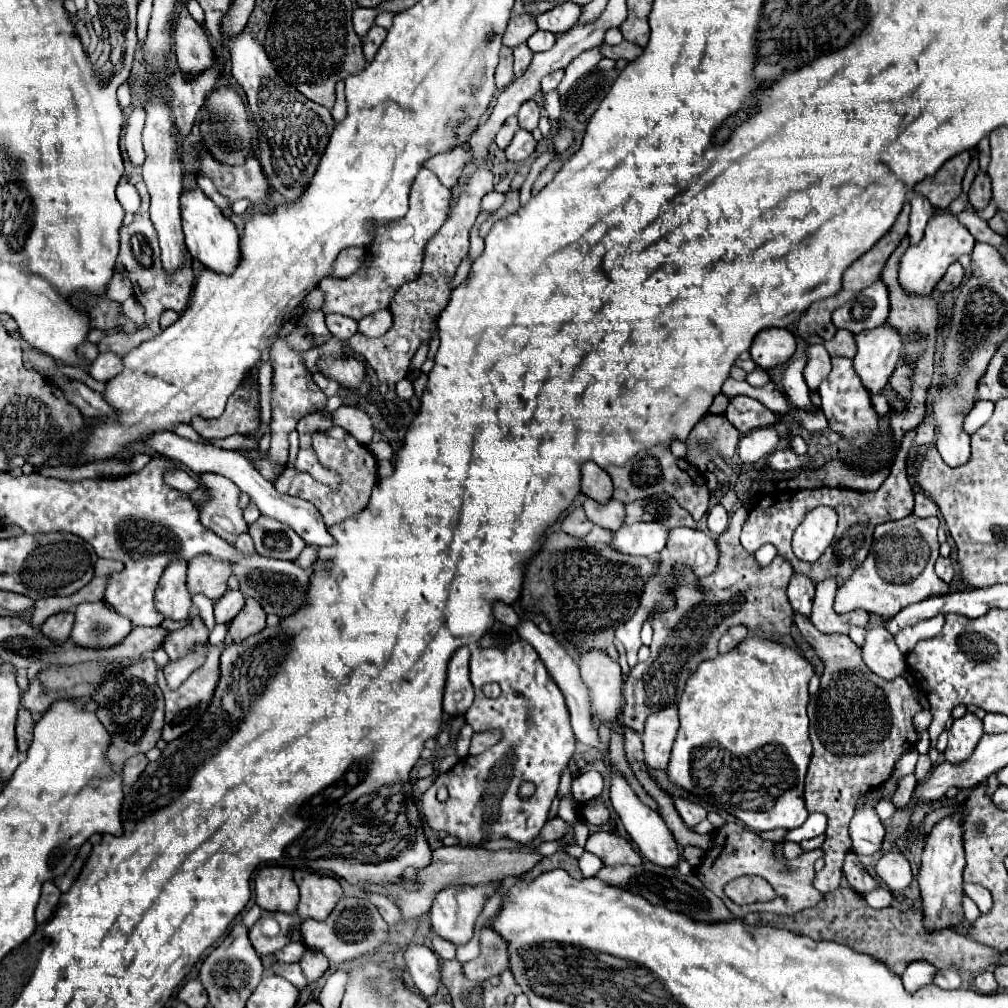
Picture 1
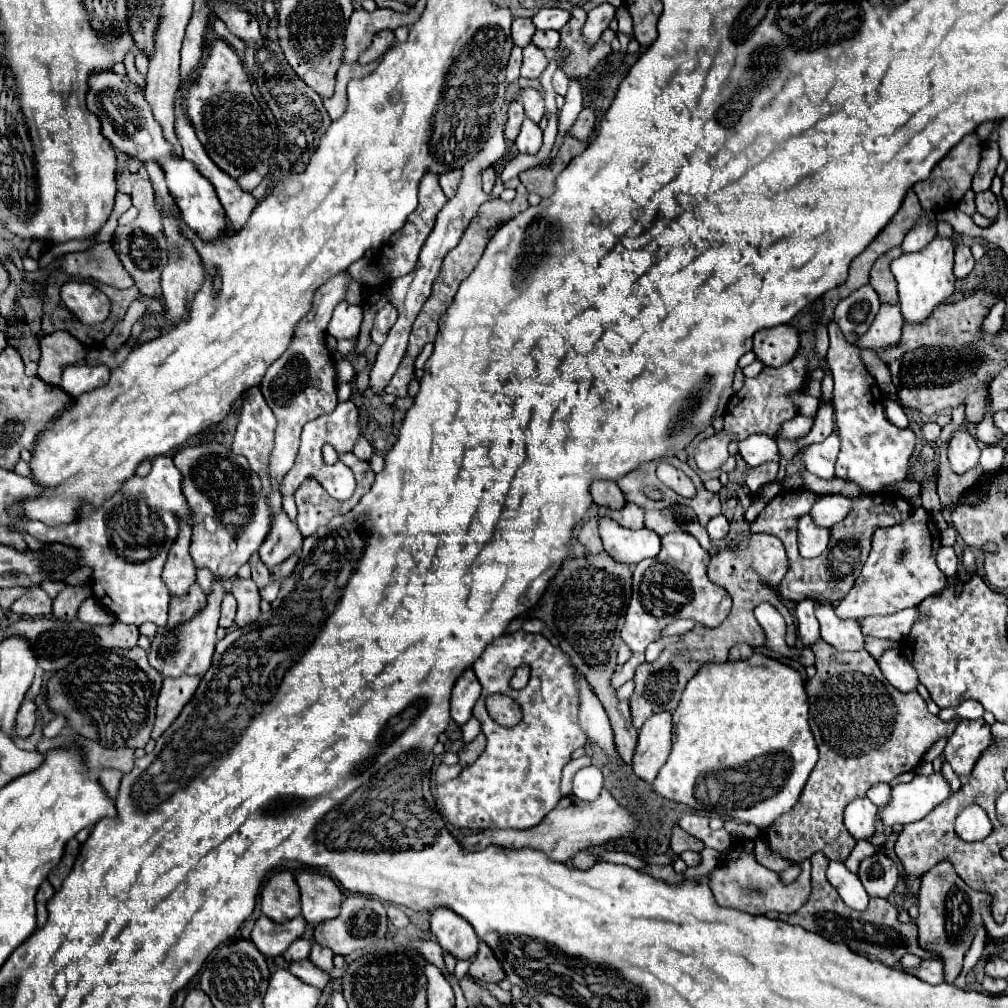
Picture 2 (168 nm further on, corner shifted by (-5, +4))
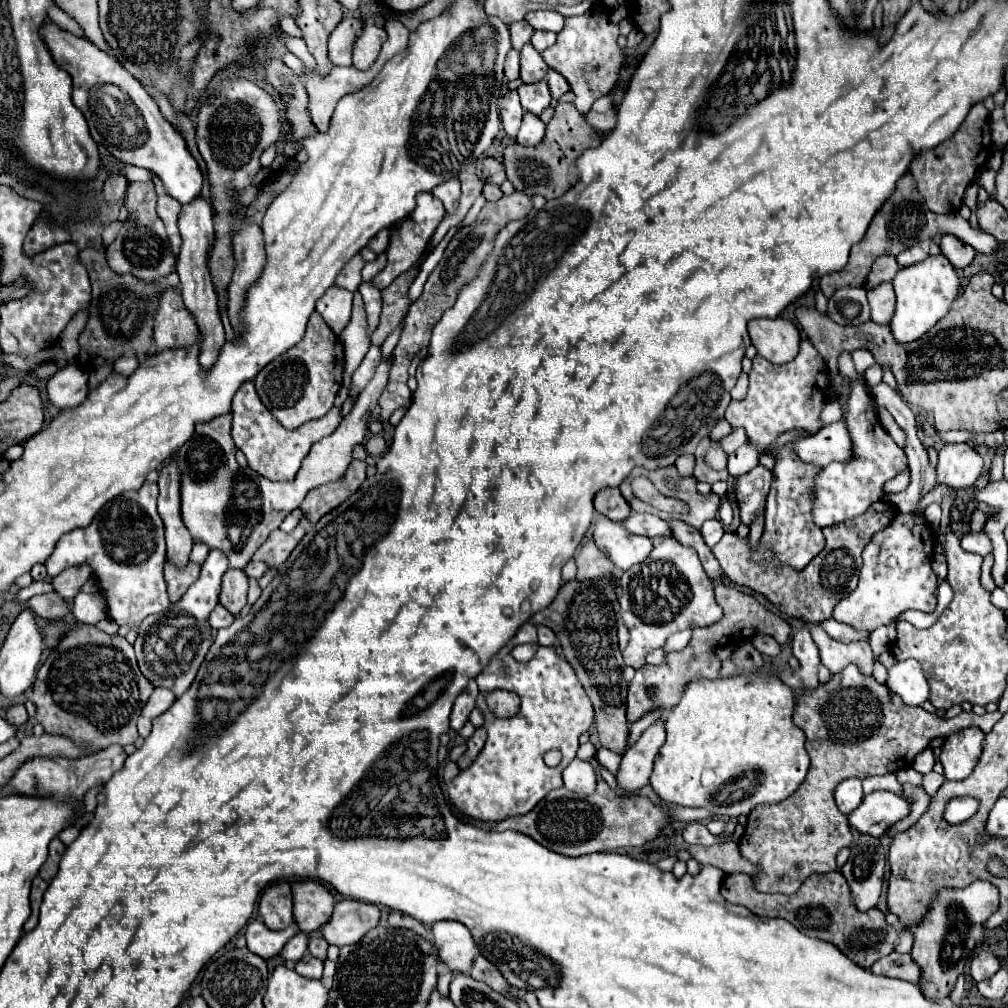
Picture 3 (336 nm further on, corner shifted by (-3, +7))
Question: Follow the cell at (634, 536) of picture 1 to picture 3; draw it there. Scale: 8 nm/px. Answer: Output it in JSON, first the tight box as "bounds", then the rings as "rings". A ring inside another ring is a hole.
{"bounds":[594,516,652,570],"rings":[[[600,516],[594,526],[594,542],[602,552],[606,552],[618,570],[628,570],[646,560],[652,548],[650,538],[632,534],[620,522],[612,522],[606,516]]]}

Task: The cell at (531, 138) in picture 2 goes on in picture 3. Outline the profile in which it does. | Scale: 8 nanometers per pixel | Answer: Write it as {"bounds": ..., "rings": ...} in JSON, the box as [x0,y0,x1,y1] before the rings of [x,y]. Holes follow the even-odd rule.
{"bounds":[516,112,546,146],"rings":[[[526,112],[516,142],[522,146],[536,146],[544,138],[544,128],[546,128],[544,122],[536,114]]]}

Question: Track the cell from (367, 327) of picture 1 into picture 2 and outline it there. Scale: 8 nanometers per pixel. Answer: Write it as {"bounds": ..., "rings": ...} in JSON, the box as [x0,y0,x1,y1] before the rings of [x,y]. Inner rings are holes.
{"bounds":[370,303,398,345],"rings":[[[386,303],[386,305],[376,313],[374,327],[372,327],[372,331],[370,331],[374,343],[378,343],[378,345],[384,343],[388,331],[390,331],[392,325],[396,323],[396,315],[398,315],[398,311],[392,307],[392,303]]]}

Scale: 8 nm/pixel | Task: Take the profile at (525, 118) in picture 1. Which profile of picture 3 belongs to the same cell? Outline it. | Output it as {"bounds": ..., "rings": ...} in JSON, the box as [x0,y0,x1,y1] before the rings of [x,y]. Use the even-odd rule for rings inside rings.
{"bounds":[518,80,550,116],"rings":[[[546,80],[542,82],[536,82],[536,84],[522,84],[518,88],[518,94],[520,94],[520,104],[524,110],[540,116],[544,108],[550,106],[550,90],[548,90],[548,84]]]}

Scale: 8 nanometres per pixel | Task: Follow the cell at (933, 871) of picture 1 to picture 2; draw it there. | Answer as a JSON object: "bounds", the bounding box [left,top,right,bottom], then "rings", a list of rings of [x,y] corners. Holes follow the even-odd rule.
{"bounds":[916,859,990,983],"rings":[[[942,859],[928,873],[922,875],[920,893],[918,893],[920,915],[916,919],[918,939],[920,939],[920,947],[924,947],[932,953],[938,953],[938,957],[942,957],[948,983],[954,983],[954,979],[960,975],[962,959],[964,959],[966,951],[970,949],[976,927],[982,923],[980,901],[990,903],[990,895],[970,889],[960,879],[960,875],[954,871],[954,865],[948,859]]]}

